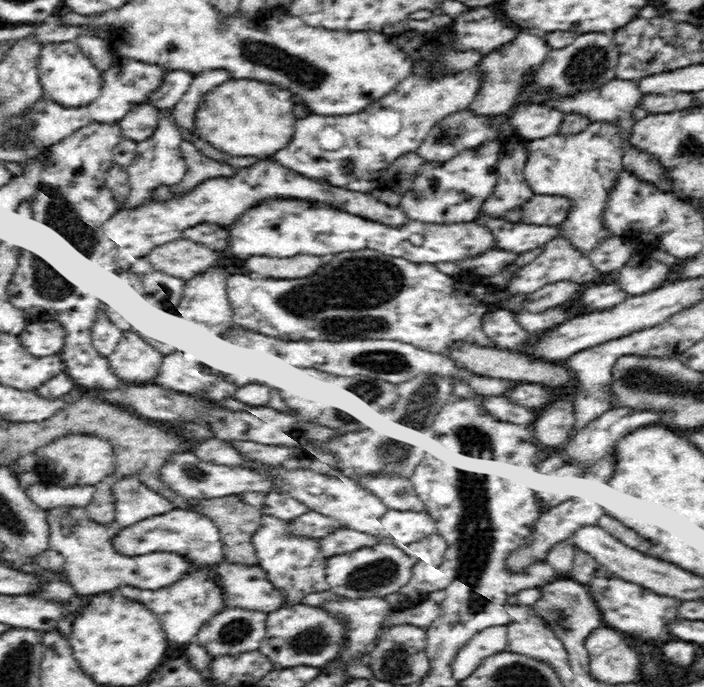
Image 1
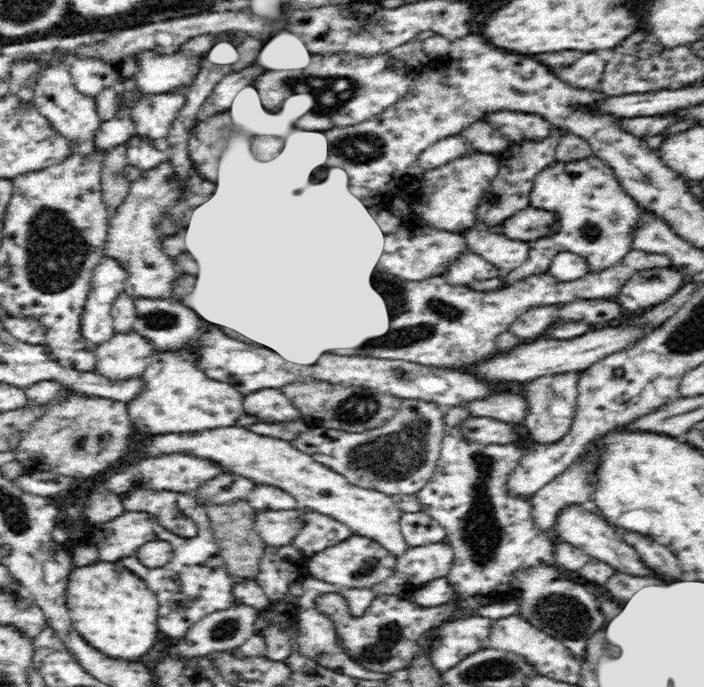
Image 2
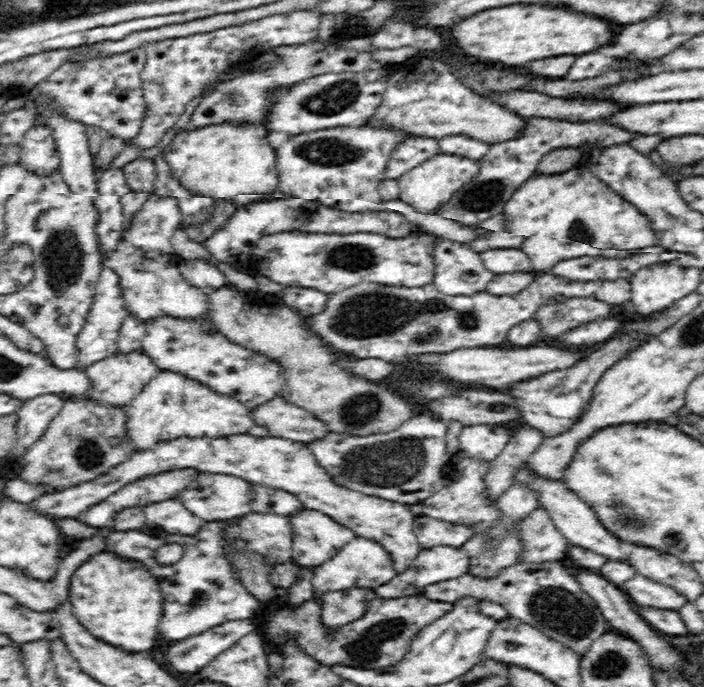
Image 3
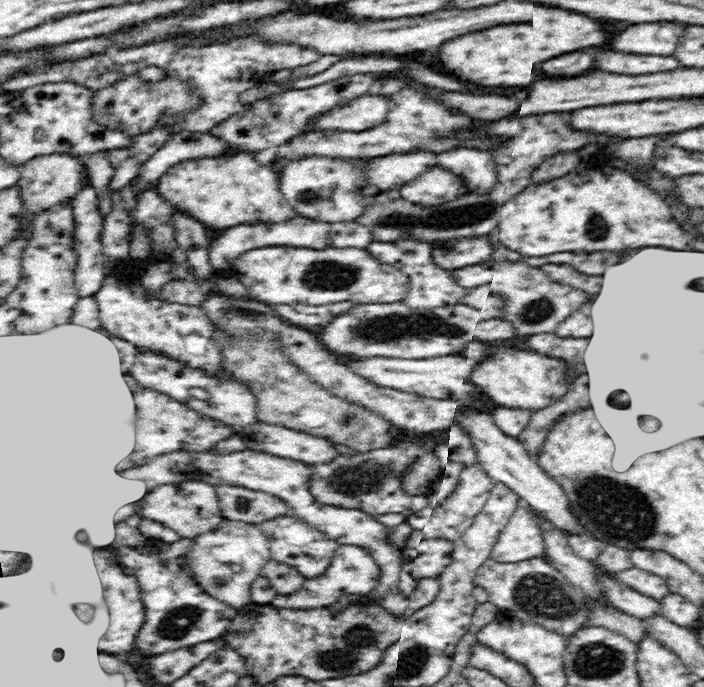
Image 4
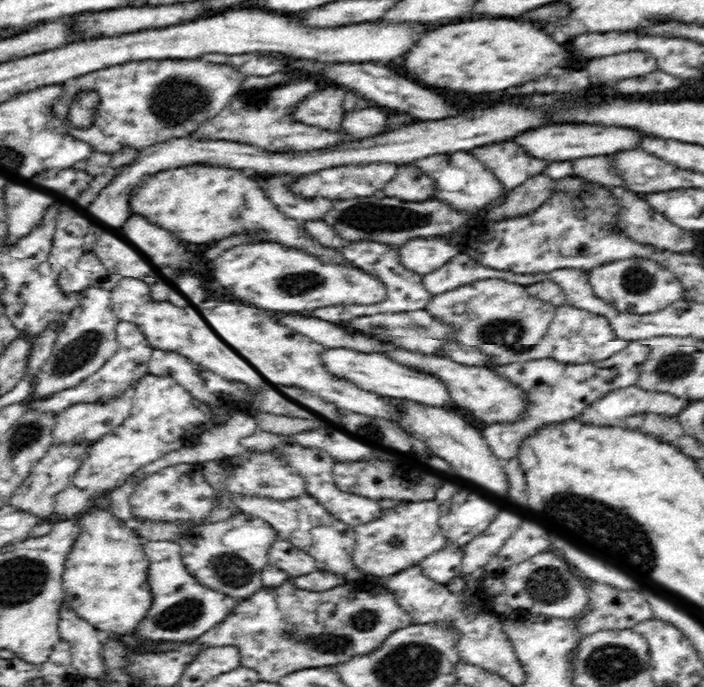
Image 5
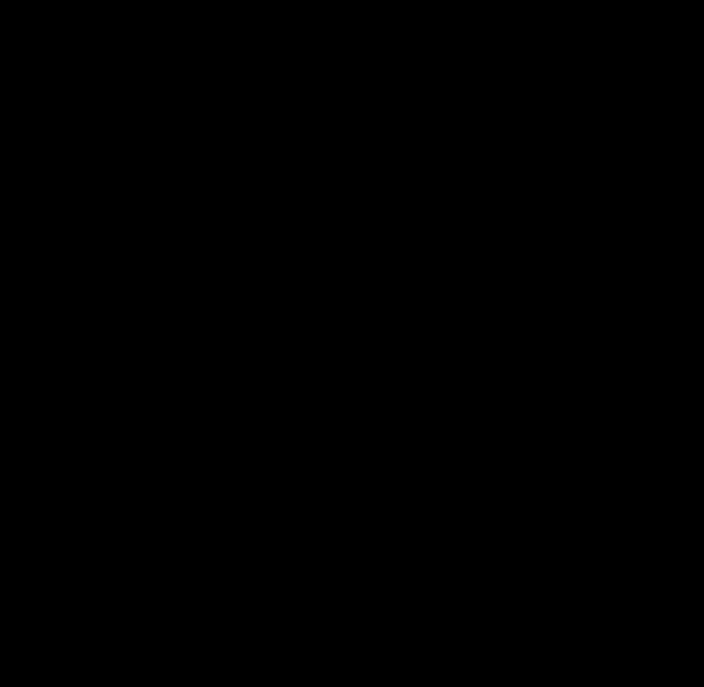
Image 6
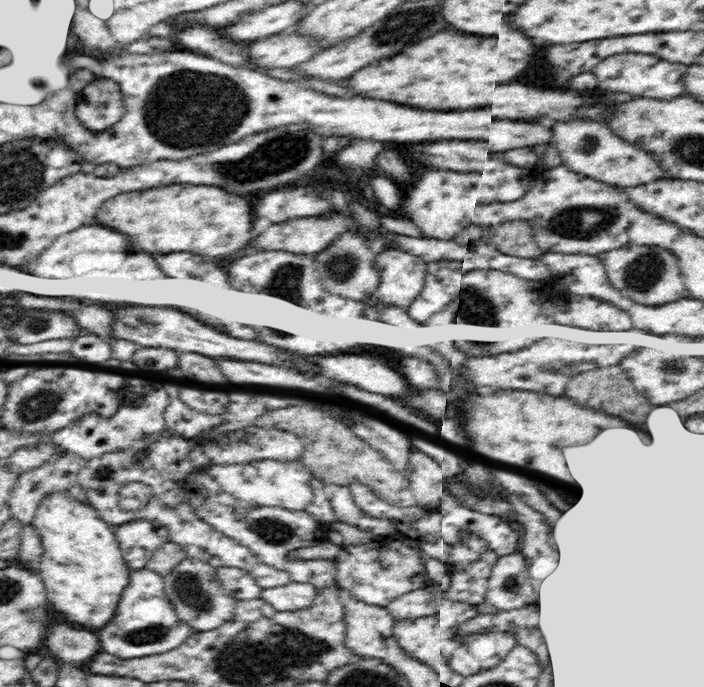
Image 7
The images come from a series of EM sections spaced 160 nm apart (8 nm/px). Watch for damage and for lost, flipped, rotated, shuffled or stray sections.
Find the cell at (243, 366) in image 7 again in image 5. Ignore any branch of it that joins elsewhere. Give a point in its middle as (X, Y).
(373, 373)

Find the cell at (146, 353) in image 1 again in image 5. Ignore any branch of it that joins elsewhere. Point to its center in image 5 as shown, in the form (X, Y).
(81, 422)

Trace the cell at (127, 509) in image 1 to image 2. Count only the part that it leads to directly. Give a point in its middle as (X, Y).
(162, 505)

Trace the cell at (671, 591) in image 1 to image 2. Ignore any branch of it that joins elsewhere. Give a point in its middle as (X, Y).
(577, 526)

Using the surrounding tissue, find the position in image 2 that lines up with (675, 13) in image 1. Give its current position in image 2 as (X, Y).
(679, 27)

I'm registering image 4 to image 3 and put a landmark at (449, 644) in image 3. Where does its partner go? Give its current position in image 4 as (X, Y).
(441, 633)

